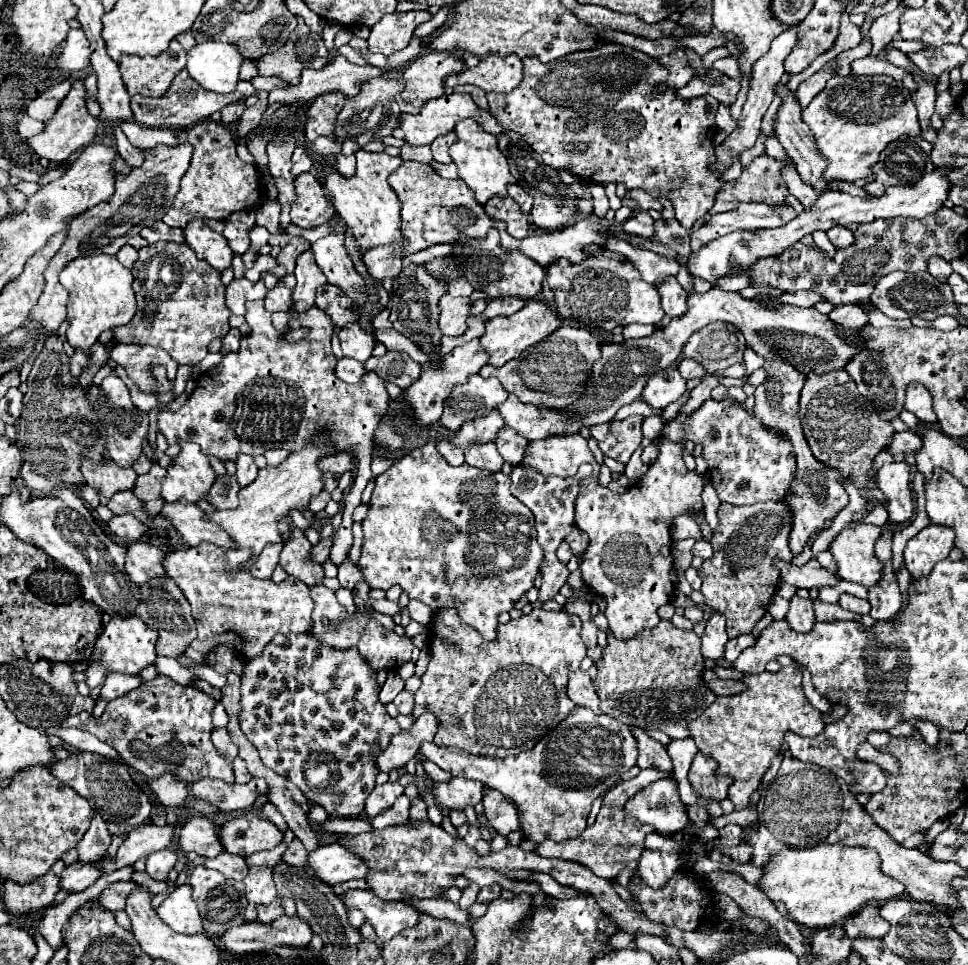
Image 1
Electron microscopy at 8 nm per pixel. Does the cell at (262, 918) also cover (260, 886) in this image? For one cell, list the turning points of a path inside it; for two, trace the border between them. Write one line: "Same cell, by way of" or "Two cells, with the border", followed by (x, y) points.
Two cells, with the border (255, 921), (255, 919), (257, 918), (257, 906), (259, 906), (260, 904), (269, 904), (270, 902), (273, 902), (273, 899), (279, 897)

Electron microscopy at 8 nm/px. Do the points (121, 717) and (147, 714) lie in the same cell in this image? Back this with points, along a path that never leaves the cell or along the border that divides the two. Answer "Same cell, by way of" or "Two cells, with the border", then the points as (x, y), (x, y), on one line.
Same cell, by way of (135, 716)

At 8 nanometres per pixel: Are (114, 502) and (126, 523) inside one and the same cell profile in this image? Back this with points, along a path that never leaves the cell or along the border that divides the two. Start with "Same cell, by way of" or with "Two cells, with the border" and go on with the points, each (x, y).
Two cells, with the border (114, 515), (132, 513), (140, 522), (149, 526)

